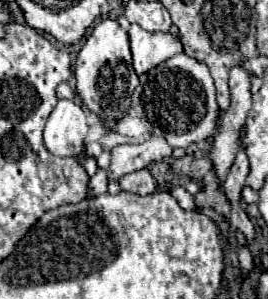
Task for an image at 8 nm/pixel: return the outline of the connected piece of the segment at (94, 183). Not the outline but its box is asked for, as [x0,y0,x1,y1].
[89,169,107,197]

